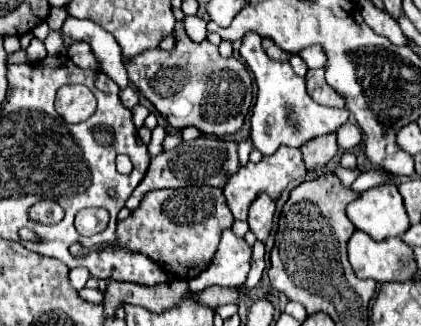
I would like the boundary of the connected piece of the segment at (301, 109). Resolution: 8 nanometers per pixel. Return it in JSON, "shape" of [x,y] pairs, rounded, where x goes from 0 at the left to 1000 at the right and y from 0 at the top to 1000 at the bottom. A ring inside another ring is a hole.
{"shape":[[[599,98],[594,110],[580,110],[570,166],[603,221],[613,258],[613,301],[599,344],[599,436],[603,454],[622,472],[651,472],[665,448],[713,454],[732,429],[798,405],[812,380],[827,374],[827,337],[798,337],[751,319],[727,282],[727,245],[698,227],[684,184],[646,184],[641,172],[632,172],[618,117]]]}

